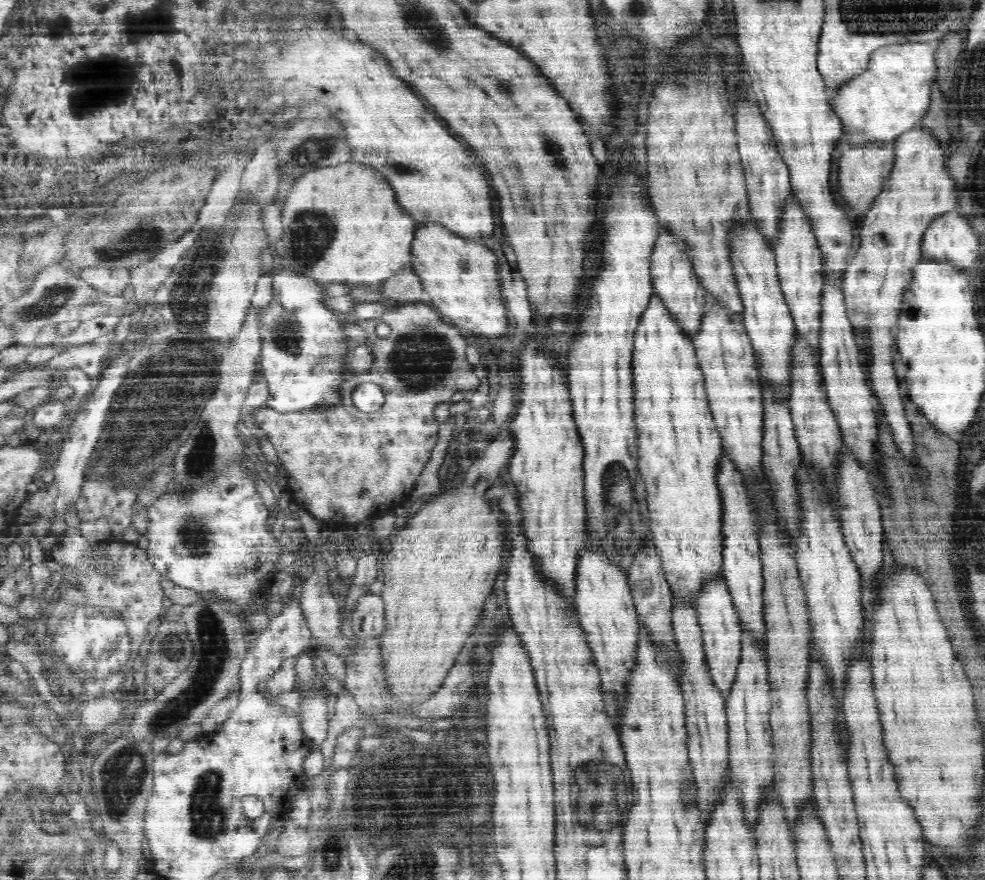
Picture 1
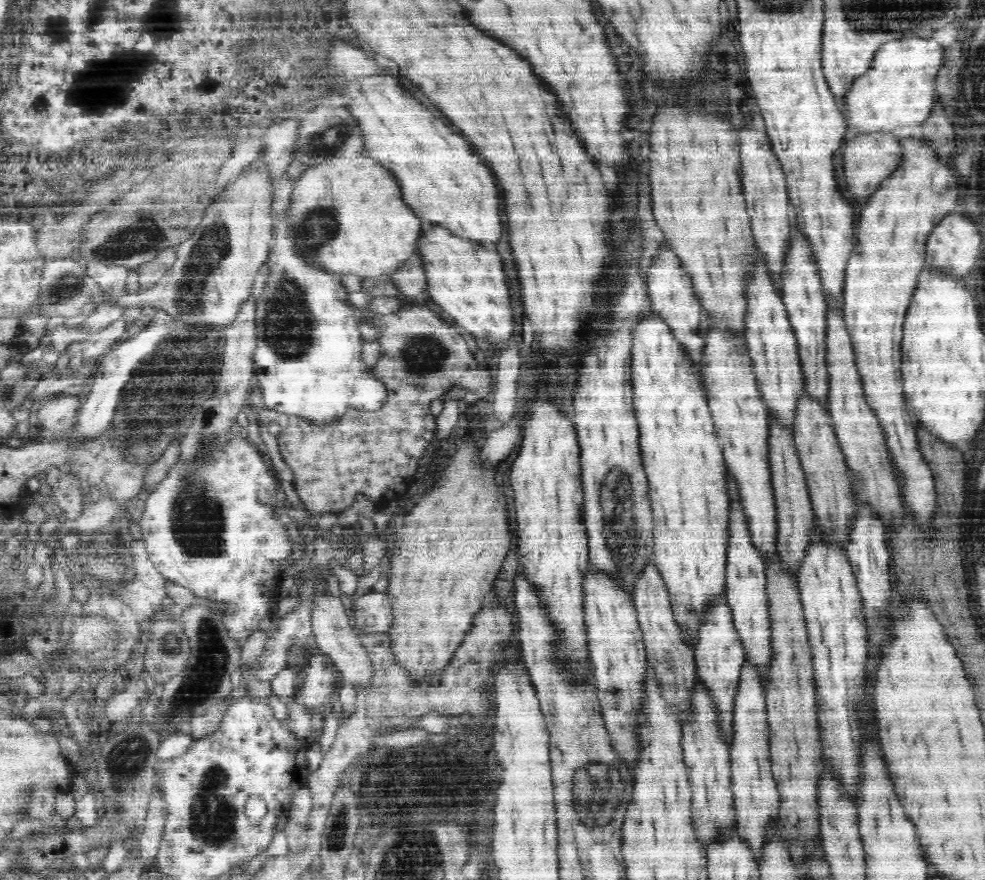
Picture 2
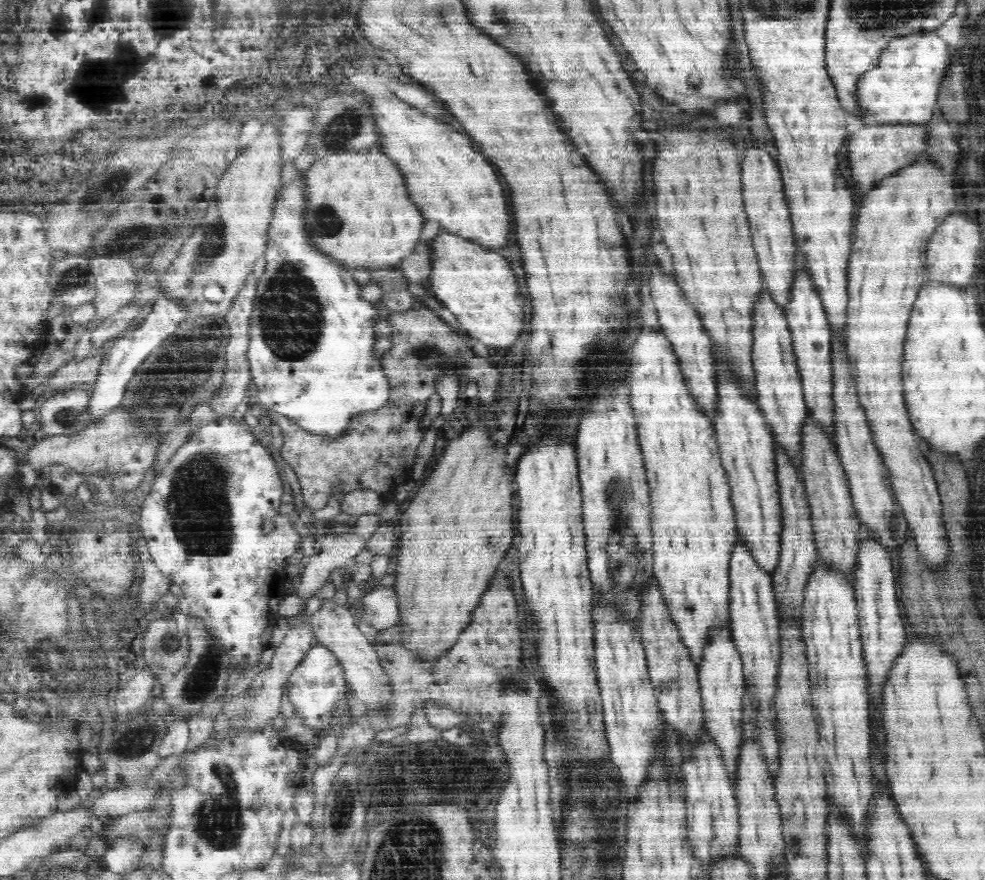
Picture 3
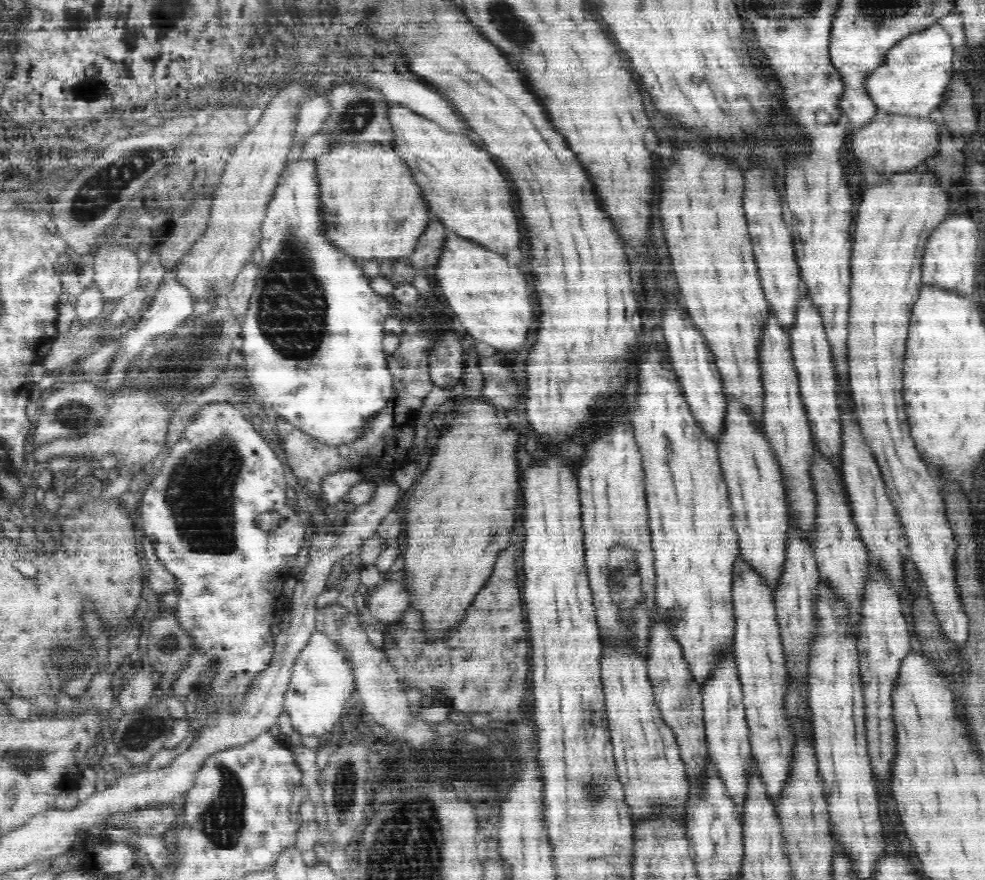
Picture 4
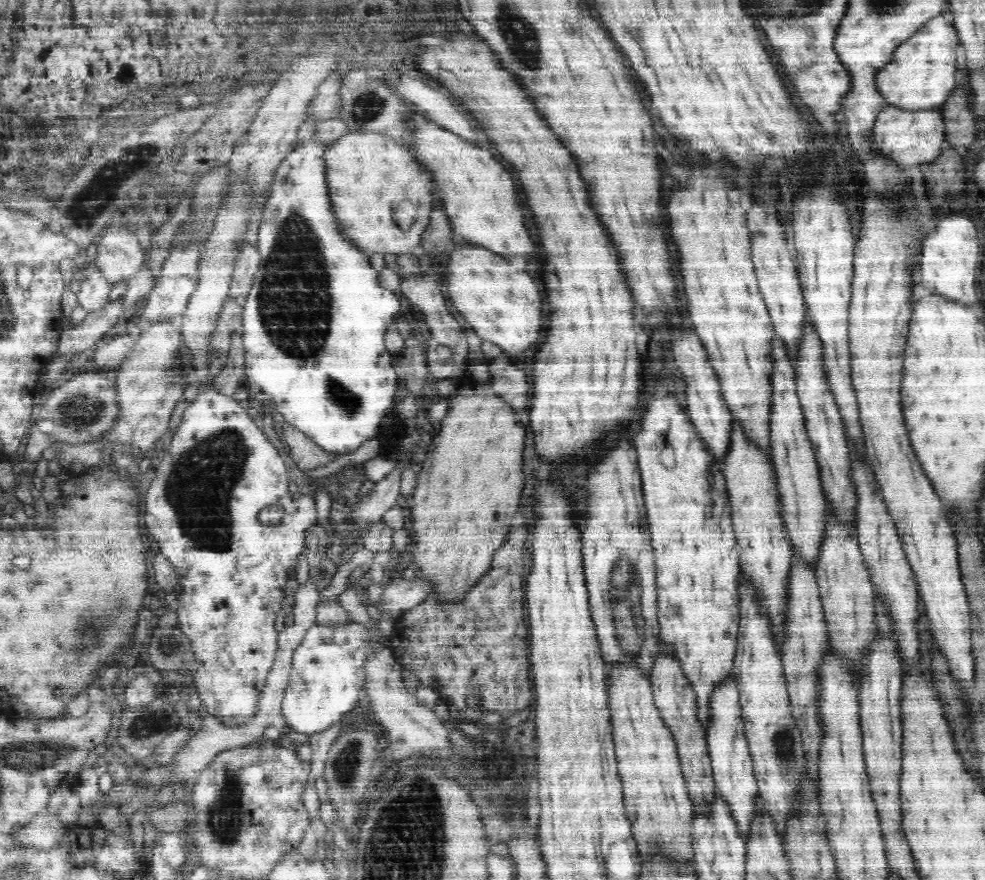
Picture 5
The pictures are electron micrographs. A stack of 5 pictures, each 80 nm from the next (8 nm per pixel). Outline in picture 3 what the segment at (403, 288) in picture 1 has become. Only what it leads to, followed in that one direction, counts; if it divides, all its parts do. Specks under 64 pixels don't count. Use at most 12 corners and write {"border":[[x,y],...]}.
{"border":[[433,240],[418,242],[401,260],[410,283],[423,283],[433,267]]}

